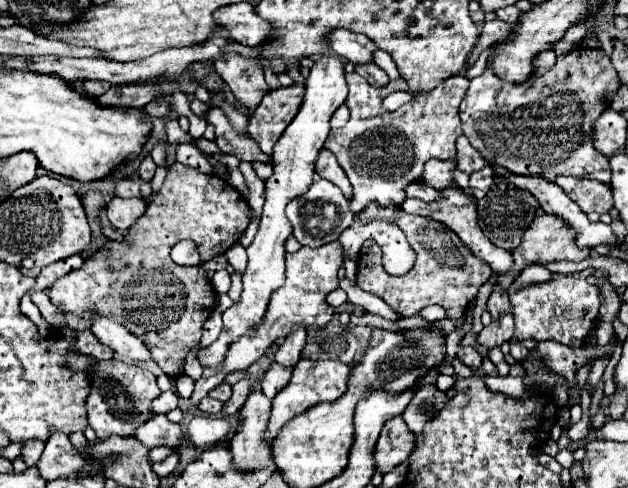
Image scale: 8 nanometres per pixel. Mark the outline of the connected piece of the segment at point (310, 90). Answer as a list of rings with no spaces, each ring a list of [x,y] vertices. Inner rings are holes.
[[[321,55],[317,61],[315,61],[315,65],[311,67],[311,73],[309,73],[309,77],[307,77],[307,81],[305,81],[305,97],[303,97],[303,105],[301,105],[301,109],[299,109],[299,113],[297,113],[297,117],[291,121],[291,125],[283,131],[283,135],[281,135],[281,139],[275,143],[275,147],[273,147],[273,175],[265,181],[265,205],[263,205],[263,215],[261,215],[261,223],[259,223],[259,231],[257,231],[257,235],[255,235],[255,239],[253,239],[253,243],[247,247],[247,255],[249,255],[249,263],[247,263],[247,269],[245,269],[245,273],[243,273],[243,293],[241,293],[241,299],[233,305],[233,307],[229,307],[225,313],[223,313],[223,330],[219,335],[219,339],[217,341],[213,341],[211,345],[207,345],[207,347],[201,347],[199,349],[199,355],[197,355],[197,359],[199,359],[199,363],[203,365],[203,367],[221,367],[223,363],[225,363],[225,357],[227,357],[227,351],[229,351],[229,347],[237,341],[237,339],[241,339],[241,335],[245,335],[245,333],[251,333],[251,331],[255,331],[259,325],[261,325],[261,321],[265,319],[265,313],[267,313],[267,305],[269,305],[269,299],[271,299],[271,295],[285,283],[285,239],[291,235],[291,223],[287,221],[287,217],[285,217],[285,205],[293,199],[293,197],[299,197],[299,195],[303,195],[307,189],[309,189],[309,185],[311,185],[311,181],[313,181],[313,163],[317,161],[317,155],[319,155],[319,151],[323,149],[323,143],[325,143],[325,139],[327,139],[327,135],[329,135],[329,131],[331,131],[331,125],[329,125],[329,119],[331,119],[331,115],[335,113],[335,109],[339,107],[339,105],[343,105],[345,103],[345,99],[347,99],[347,83],[345,83],[345,63],[339,59],[339,57],[335,57],[335,55]]]

